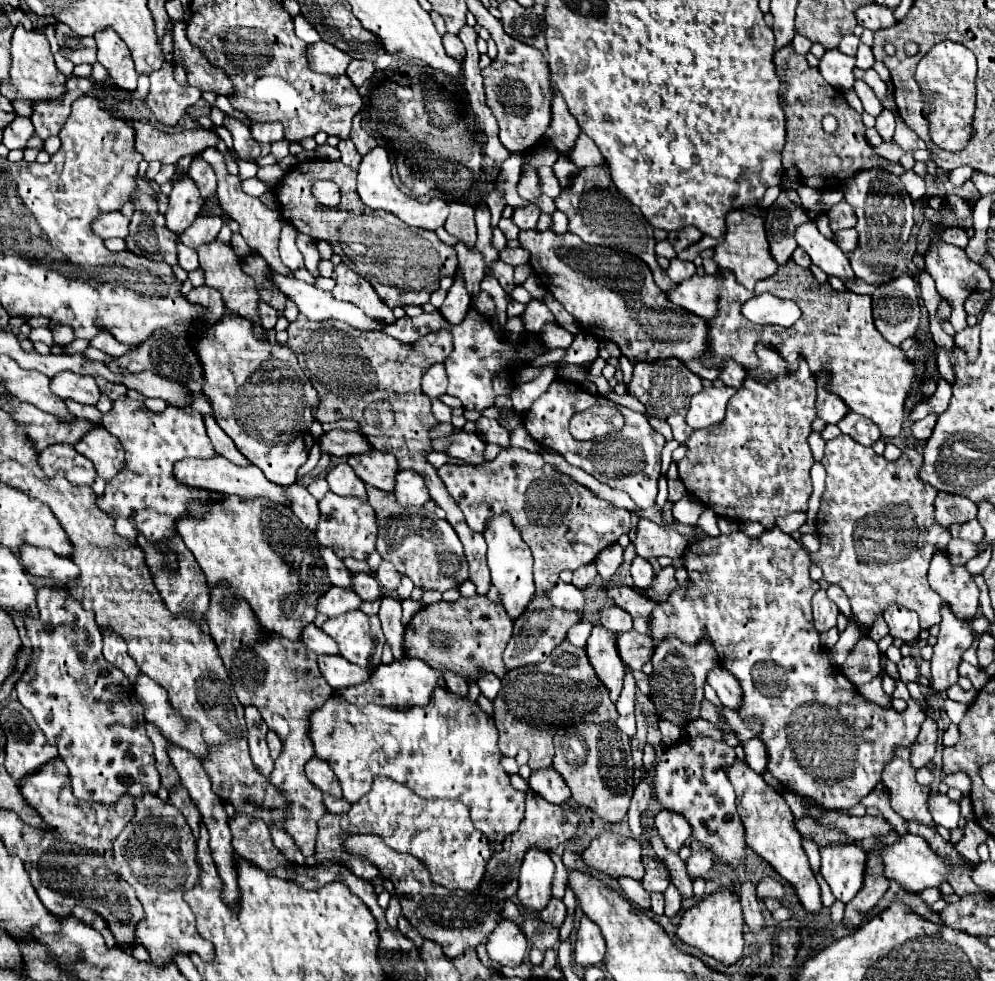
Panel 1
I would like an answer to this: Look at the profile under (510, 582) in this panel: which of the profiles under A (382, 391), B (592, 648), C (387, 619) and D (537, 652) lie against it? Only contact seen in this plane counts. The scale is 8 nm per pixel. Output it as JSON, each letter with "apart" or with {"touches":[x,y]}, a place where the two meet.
{"A":{"touches":[486,558]},"B":"apart","C":"apart","D":{"touches":[525,608]}}

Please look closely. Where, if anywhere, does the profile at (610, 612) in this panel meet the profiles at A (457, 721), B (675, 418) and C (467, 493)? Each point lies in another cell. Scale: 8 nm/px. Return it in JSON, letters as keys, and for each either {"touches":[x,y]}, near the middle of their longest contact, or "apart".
{"A":"apart","B":"apart","C":"apart"}

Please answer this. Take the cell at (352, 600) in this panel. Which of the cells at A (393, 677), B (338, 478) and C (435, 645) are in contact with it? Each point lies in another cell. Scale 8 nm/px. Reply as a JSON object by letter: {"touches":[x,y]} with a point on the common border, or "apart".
{"A":"apart","B":"apart","C":"apart"}

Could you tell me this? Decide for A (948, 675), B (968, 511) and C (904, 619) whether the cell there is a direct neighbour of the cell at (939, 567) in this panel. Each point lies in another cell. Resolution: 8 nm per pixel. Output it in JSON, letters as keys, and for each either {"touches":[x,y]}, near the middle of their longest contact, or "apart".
{"A":{"touches":[956,613]},"B":"apart","C":"apart"}

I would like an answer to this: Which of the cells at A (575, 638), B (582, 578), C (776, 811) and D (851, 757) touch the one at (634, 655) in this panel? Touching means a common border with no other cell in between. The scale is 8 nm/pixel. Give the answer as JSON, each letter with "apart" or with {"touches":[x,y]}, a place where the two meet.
{"A":"apart","B":"apart","C":"apart","D":{"touches":[652,638]}}

